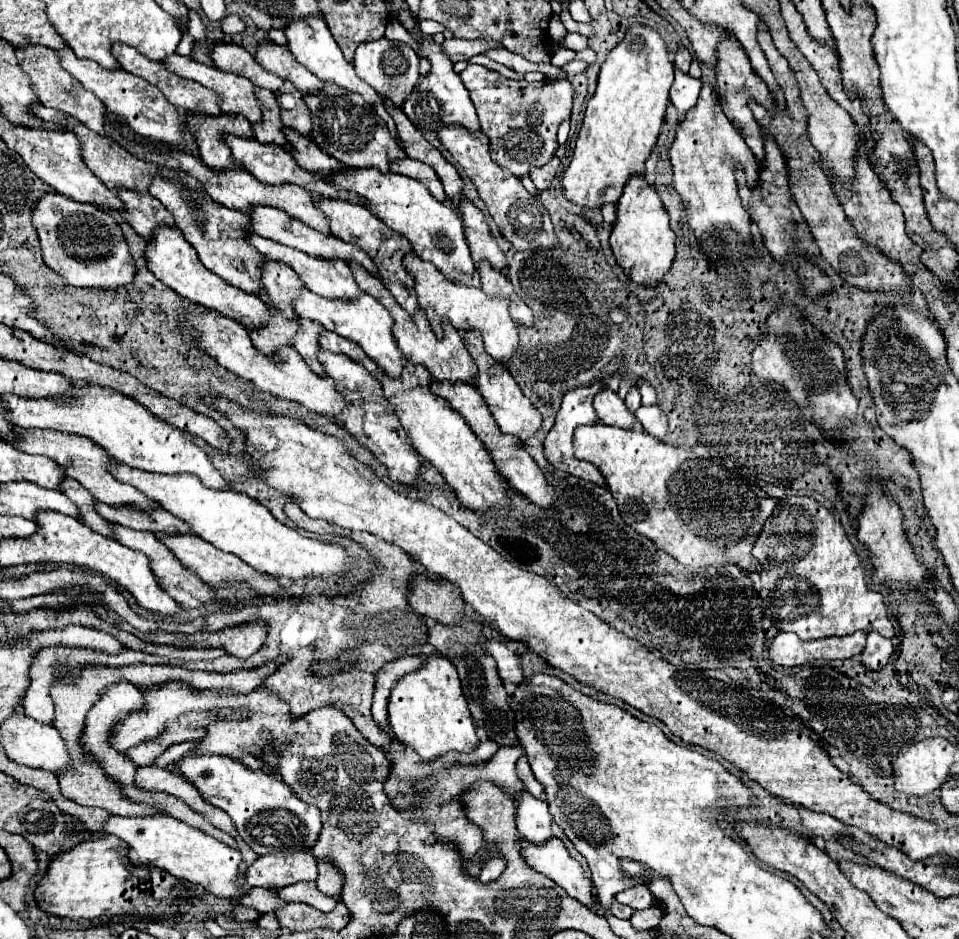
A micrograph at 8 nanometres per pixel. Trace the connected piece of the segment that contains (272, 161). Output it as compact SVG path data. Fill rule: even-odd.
M224 137L226 145L230 145L230 151L232 155L262 183L270 183L270 185L284 185L284 183L292 183L292 185L300 185L304 189L308 189L310 193L318 193L322 197L330 197L330 199L344 199L344 201L350 201L350 203L360 203L360 205L366 205L364 199L360 199L356 193L348 193L344 189L338 189L326 181L322 181L320 177L316 177L316 173L308 173L306 169L300 169L300 165L296 165L294 157L284 149L284 147L278 147L278 145L262 145L258 143L254 137L246 139L246 137Z

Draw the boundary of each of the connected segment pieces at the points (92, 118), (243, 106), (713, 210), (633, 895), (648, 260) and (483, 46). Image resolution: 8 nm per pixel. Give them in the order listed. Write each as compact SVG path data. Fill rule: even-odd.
M22 45L22 47L16 47L16 57L18 57L24 73L30 77L32 91L36 93L36 97L40 99L40 103L44 107L60 109L60 111L72 115L74 119L78 119L80 123L84 123L88 129L104 135L104 105L102 105L102 101L96 95L92 95L88 89L84 89L68 71L64 71L60 67L56 51L40 47L40 45Z
M174 53L172 57L168 57L168 61L164 61L164 67L172 73L178 73L180 77L184 79L192 79L192 81L198 81L200 85L212 89L218 97L220 97L220 111L222 113L232 113L232 115L244 115L250 123L256 123L256 121L262 121L262 111L258 107L258 101L254 97L254 85L242 77L242 75L236 75L236 73L224 73L212 65L204 65L204 63L198 63L196 59L192 57L182 57L178 53Z
M702 83L704 89L700 93L700 101L684 115L684 119L676 127L676 139L668 151L668 159L674 169L674 189L686 201L690 221L698 221L702 231L702 247L714 259L720 255L718 241L714 241L712 231L718 227L734 229L742 233L744 239L750 237L750 217L740 203L738 187L736 187L736 163L744 165L744 173L748 177L748 185L754 187L758 183L758 161L754 153L744 143L740 131L728 121L724 111L720 109L718 97L708 83Z
M636 885L636 887L630 887L622 893L616 895L618 903L624 903L624 905L630 905L632 909L648 909L652 905L652 893L646 885Z
M644 177L628 179L624 193L616 205L616 223L610 235L610 247L616 257L616 263L638 285L656 287L662 277L668 273L674 261L674 231L668 223L668 213L660 203L660 197L654 187L646 183Z
M446 39L442 43L444 51L448 53L448 57L456 63L456 61L470 61L476 55L482 55L490 49L500 49L502 45L498 45L498 41L488 41L488 39Z

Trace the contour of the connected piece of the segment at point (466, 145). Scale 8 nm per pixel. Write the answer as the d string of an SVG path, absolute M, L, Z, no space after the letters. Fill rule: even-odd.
M446 125L438 131L438 141L452 153L454 161L460 163L460 167L466 171L466 175L472 179L480 199L484 201L490 217L498 225L498 231L518 249L518 251L530 251L538 247L554 247L556 245L556 235L554 227L550 221L548 211L542 207L536 195L528 193L524 185L508 173L508 169L500 167L494 159L490 159L488 151L488 137L478 131L470 133L462 125Z

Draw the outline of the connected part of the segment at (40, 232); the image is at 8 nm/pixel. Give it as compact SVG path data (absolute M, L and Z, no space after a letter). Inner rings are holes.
M46 193L32 211L32 225L40 239L44 263L60 273L70 285L118 289L134 279L136 269L122 229L100 207L72 201L60 193Z

